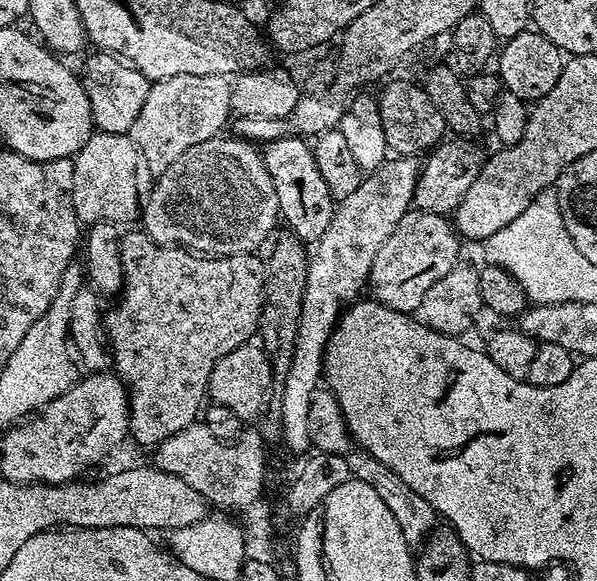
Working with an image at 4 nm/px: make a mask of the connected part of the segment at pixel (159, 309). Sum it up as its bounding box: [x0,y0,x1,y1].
[103,230,265,446]

